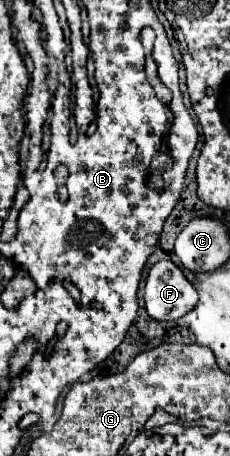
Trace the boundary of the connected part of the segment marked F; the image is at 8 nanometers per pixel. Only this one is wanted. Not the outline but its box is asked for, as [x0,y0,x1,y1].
[145,260,197,320]

